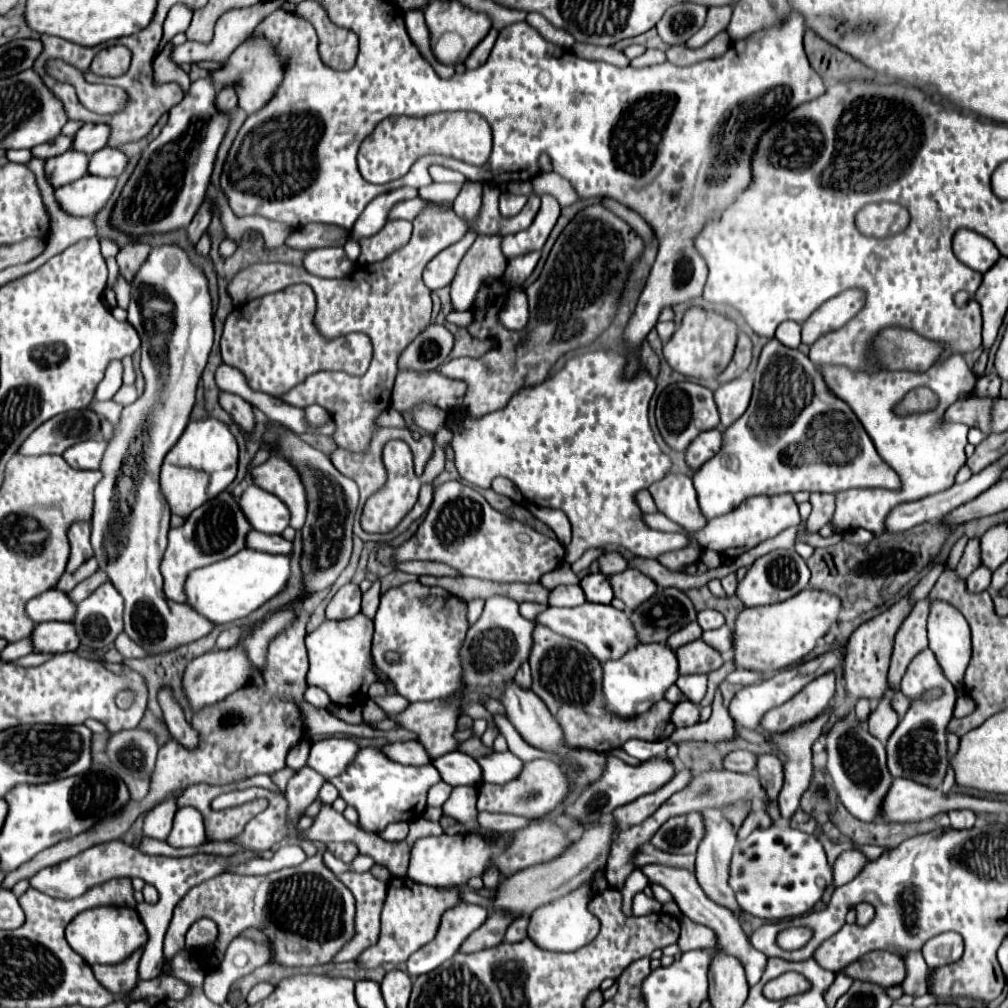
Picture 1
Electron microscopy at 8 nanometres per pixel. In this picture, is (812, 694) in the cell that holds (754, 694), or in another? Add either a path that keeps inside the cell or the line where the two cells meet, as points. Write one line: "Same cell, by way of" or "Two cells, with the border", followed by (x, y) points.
Two cells, with the border (766, 714), (771, 709), (780, 707), (783, 703), (790, 701), (801, 689), (805, 688), (805, 685), (811, 684), (811, 681), (820, 676)

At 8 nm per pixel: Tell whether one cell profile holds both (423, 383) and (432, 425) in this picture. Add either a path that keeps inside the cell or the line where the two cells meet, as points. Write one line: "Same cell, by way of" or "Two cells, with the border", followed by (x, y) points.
Two cells, with the border (410, 413), (410, 410), (415, 409), (416, 406), (426, 403), (432, 406), (439, 406), (439, 409), (442, 409), (446, 414)

